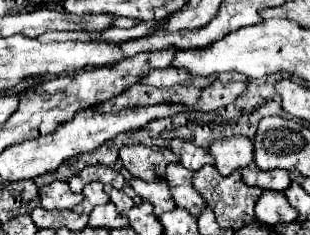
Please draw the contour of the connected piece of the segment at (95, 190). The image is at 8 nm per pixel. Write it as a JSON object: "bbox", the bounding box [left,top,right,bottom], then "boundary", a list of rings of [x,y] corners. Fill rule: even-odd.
{"bbox":[73,182,109,214],"boundary":[[[89,182],[89,184],[83,188],[83,196],[85,196],[83,202],[73,208],[73,210],[79,212],[79,214],[89,214],[95,206],[109,202],[109,196],[105,194],[101,182]]]}

